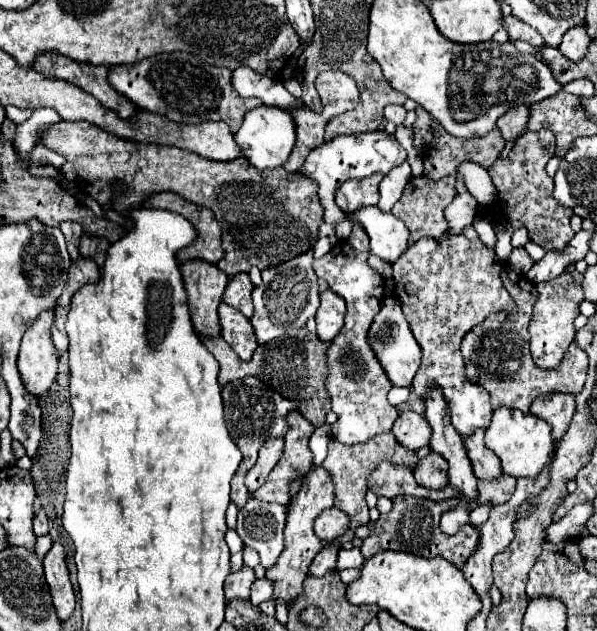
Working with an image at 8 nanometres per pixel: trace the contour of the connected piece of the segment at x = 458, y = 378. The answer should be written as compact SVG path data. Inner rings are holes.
M464 235L448 237L442 243L424 237L392 263L392 275L396 281L394 293L400 299L406 321L422 349L422 363L412 381L412 389L424 397L430 385L438 385L450 407L452 425L462 439L468 439L476 429L486 431L492 417L490 395L480 385L470 383L464 375L460 341L488 315L500 313L502 309L506 313L516 311L510 293L500 281L502 267L504 265L496 259L496 253L486 249L480 239L470 241Z

